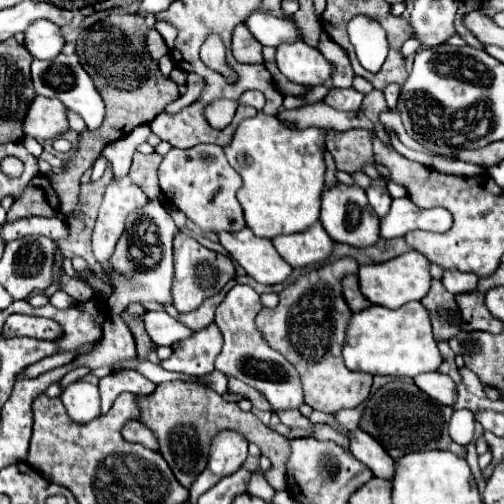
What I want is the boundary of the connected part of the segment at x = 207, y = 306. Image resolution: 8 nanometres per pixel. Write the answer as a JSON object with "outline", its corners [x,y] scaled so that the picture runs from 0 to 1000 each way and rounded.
{"outline":[[[460,554],[460,558],[452,558],[448,562],[448,569],[437,577],[437,581],[429,581],[429,585],[421,585],[421,589],[413,589],[389,617],[381,617],[381,621],[373,621],[373,625],[357,625],[353,629],[353,637],[357,641],[365,641],[365,645],[373,645],[381,657],[393,657],[393,653],[401,653],[401,649],[409,649],[413,641],[421,641],[425,637],[425,617],[429,617],[429,609],[440,601],[440,593],[444,593],[444,585],[452,581],[452,573],[460,573],[468,565],[468,554]]]}

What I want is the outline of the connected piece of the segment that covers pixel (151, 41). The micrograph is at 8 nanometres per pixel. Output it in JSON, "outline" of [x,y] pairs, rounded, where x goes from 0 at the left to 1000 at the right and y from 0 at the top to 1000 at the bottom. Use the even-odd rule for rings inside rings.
{"outline":[[[302,58],[302,62],[294,62],[294,73],[290,73],[290,89],[294,89],[294,101],[298,101],[298,109],[313,121],[321,109],[329,109],[337,97],[329,93],[329,85],[325,85],[325,77],[317,73],[317,65],[310,62],[310,58]]]}

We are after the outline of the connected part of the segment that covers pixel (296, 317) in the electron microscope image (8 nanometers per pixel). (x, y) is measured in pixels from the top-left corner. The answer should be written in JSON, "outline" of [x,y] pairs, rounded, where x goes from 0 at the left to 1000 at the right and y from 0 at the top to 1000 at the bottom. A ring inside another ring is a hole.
{"outline":[[[702,514],[639,526],[571,565],[556,581],[556,605],[548,613],[524,609],[508,625],[508,649],[528,681],[591,732],[607,800],[643,819],[710,808],[730,788],[738,764],[738,744],[702,740],[679,716],[687,649],[698,633],[698,613],[679,585],[679,554],[694,542],[710,542]]]}

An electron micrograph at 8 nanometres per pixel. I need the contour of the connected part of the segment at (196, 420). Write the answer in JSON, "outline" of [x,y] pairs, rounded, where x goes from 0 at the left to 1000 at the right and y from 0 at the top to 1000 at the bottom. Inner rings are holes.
{"outline":[[[369,756],[317,760],[310,776],[298,788],[286,788],[286,796],[278,800],[282,800],[278,835],[310,859],[317,875],[317,903],[333,915],[337,931],[345,935],[361,966],[377,966],[381,954],[405,935],[421,871],[437,855],[456,851],[484,863],[496,879],[508,879],[516,887],[520,903],[532,907],[540,919],[536,946],[528,946],[528,954],[548,974],[567,970],[567,915],[575,903],[575,875],[563,863],[540,855],[532,843],[524,843],[504,819],[484,819],[468,800],[444,796],[421,772]]]}

